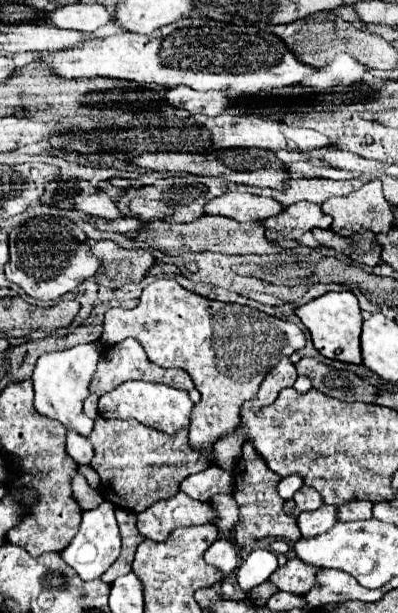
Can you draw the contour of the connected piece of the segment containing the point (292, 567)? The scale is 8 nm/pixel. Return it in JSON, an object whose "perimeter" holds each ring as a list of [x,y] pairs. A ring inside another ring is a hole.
{"perimeter":[[[290,556],[284,566],[278,566],[270,576],[270,582],[278,586],[278,590],[292,594],[306,594],[310,584],[314,584],[314,574],[318,574],[320,566],[310,566],[306,562],[298,562],[296,556]]]}

